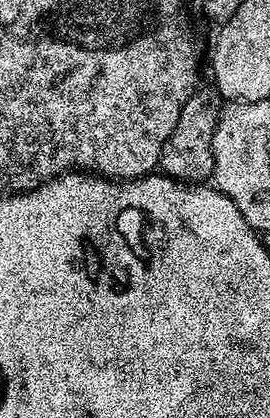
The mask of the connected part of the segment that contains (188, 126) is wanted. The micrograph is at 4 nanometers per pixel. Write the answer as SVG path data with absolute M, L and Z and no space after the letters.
M200 87L188 94L182 115L178 115L178 123L162 147L159 168L165 177L189 183L204 183L211 178L216 166L216 153L212 149L216 142L214 131L220 122L221 112L222 98L215 88Z

